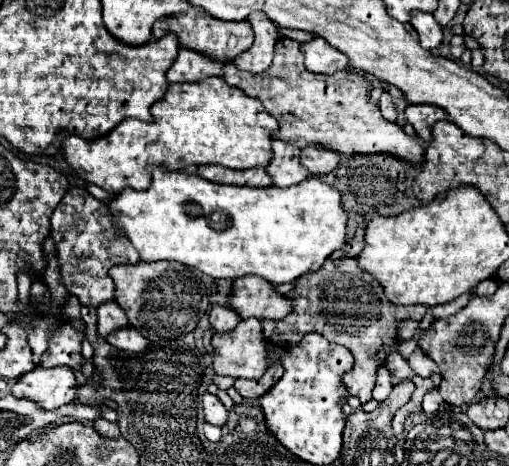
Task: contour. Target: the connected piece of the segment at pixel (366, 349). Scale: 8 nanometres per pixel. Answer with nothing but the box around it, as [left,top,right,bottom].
[263,258,425,404]

